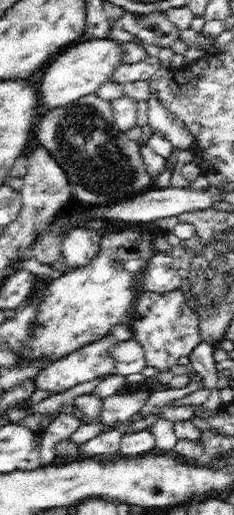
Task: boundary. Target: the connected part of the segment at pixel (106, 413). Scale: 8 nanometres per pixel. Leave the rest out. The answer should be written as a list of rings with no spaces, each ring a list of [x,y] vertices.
[[[139,390],[137,392],[125,391],[124,393],[118,392],[105,397],[98,421],[107,423],[112,427],[114,427],[118,421],[120,421],[120,423],[127,421],[146,405],[146,401],[150,399],[151,393],[152,392],[148,390]]]

